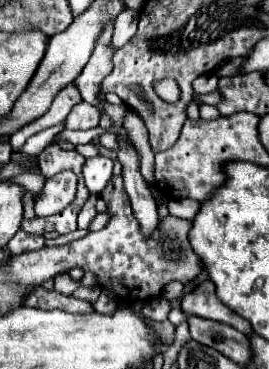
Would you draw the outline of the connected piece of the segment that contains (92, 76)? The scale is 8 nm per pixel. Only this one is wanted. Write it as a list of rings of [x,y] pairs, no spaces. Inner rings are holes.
[[[112,22],[106,24],[98,44],[96,44],[96,50],[94,54],[90,56],[86,68],[82,70],[82,74],[74,80],[76,88],[80,90],[80,96],[90,102],[92,106],[100,108],[100,102],[98,102],[98,94],[100,94],[100,84],[102,80],[110,74],[110,68],[112,68],[112,50],[108,50],[108,42],[112,38]]]

